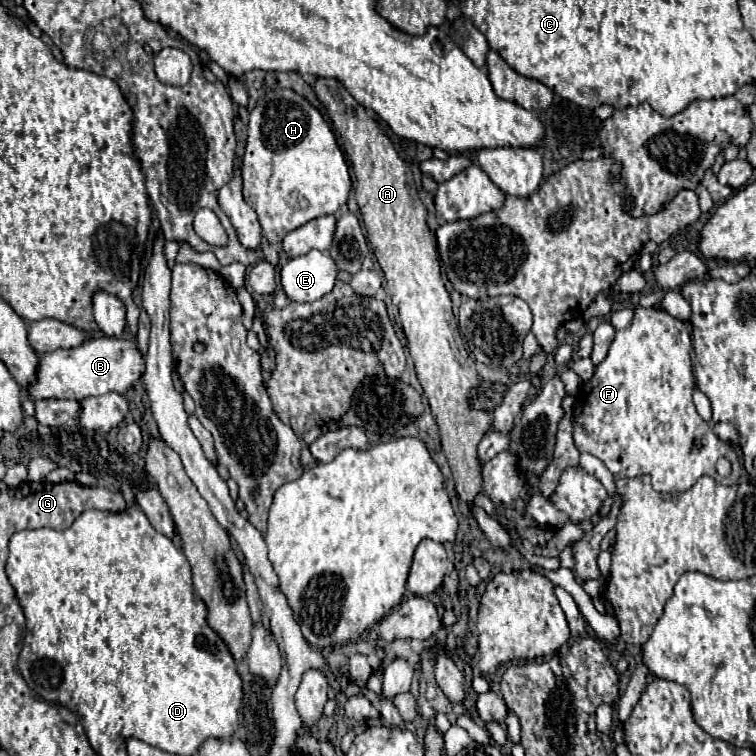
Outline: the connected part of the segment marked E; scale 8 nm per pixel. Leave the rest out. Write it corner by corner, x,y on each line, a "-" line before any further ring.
309,251
281,267
281,287
295,303
313,303
333,289
337,267
327,251

